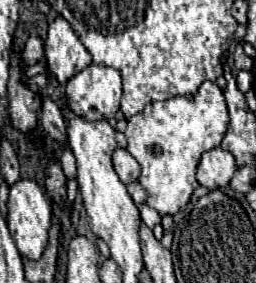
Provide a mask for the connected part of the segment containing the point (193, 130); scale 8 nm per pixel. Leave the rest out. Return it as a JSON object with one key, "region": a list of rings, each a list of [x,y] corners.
{"region":[[[205,81],[193,97],[153,101],[143,109],[143,113],[131,117],[125,129],[127,151],[141,165],[139,183],[147,193],[145,203],[153,207],[161,217],[181,211],[189,203],[191,193],[199,187],[195,171],[201,155],[213,147],[219,147],[225,131],[227,105],[223,91],[211,81]]]}

